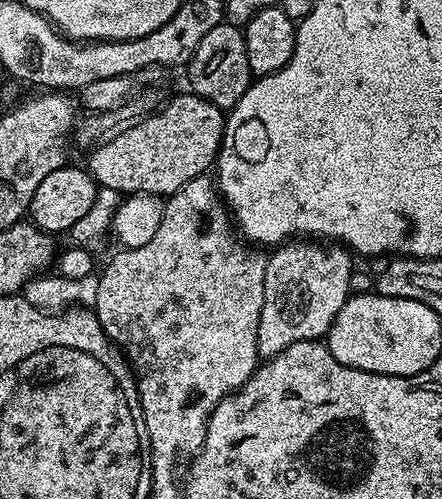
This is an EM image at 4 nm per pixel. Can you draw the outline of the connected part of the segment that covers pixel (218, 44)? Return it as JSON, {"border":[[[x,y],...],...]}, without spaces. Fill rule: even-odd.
{"border":[[[226,22],[213,26],[205,38],[201,38],[201,46],[193,54],[191,63],[186,65],[185,73],[191,79],[190,91],[196,96],[213,102],[213,106],[229,110],[245,94],[252,82],[249,54],[245,54],[245,38],[243,28]]]}

